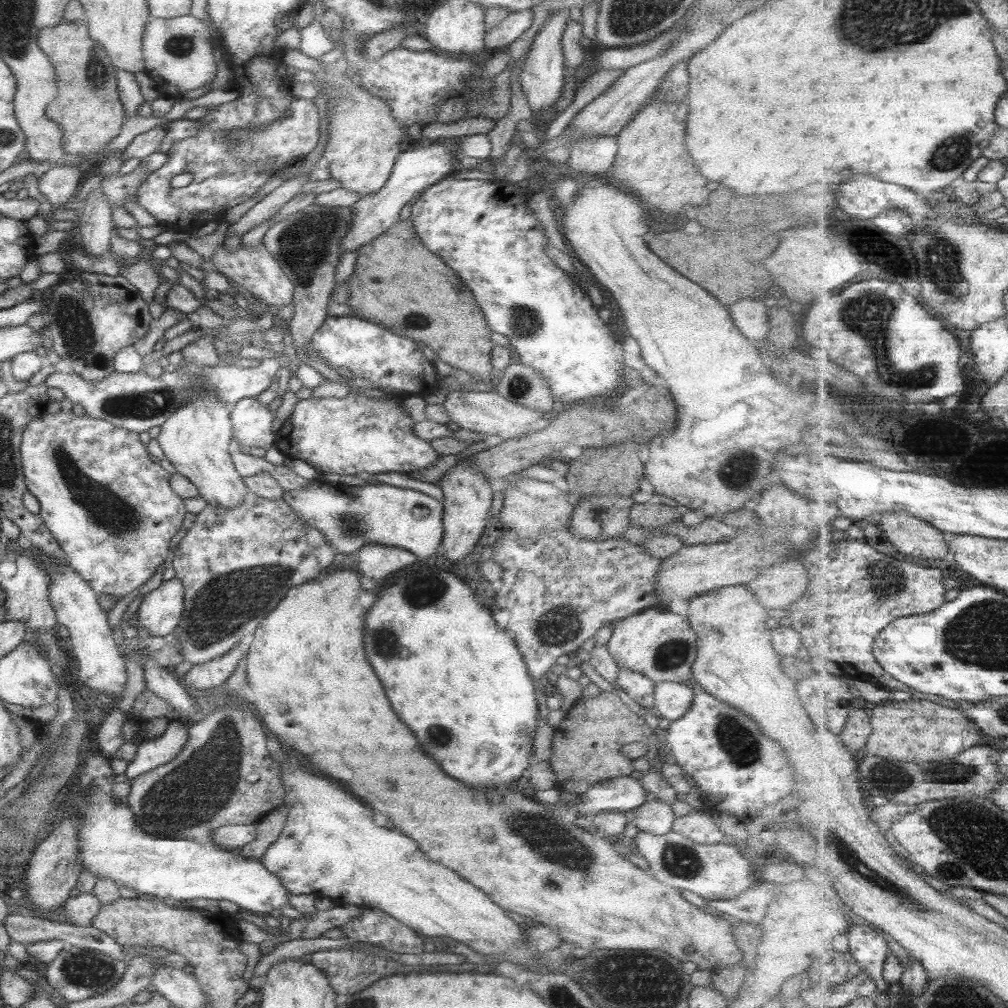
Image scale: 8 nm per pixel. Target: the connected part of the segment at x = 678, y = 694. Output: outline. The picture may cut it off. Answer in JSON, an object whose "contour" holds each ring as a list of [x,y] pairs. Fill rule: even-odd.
{"contour":[[[655,682],[653,689],[653,715],[666,718],[669,722],[685,714],[691,704],[694,692],[688,684]]]}

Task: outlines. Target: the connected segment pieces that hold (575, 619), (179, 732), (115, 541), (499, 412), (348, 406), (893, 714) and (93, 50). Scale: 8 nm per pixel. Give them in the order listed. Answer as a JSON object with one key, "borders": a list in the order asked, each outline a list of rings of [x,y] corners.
{"borders":[[[[563,529],[525,538],[504,531],[492,545],[490,559],[501,568],[501,586],[494,592],[494,609],[509,612],[505,632],[514,640],[531,678],[549,674],[549,668],[558,656],[579,650],[602,625],[612,626],[618,619],[654,607],[656,603],[655,580],[659,578],[661,558],[650,557],[640,545],[621,537],[595,542],[578,538]]],[[[169,722],[165,730],[154,739],[142,740],[136,746],[133,759],[126,764],[124,774],[127,779],[135,778],[143,772],[167,764],[181,752],[187,738],[187,725],[184,722]]],[[[70,410],[40,414],[28,421],[19,440],[21,474],[26,489],[39,503],[39,519],[58,544],[68,568],[93,592],[118,600],[141,587],[171,550],[171,536],[185,516],[183,499],[168,486],[170,475],[149,460],[137,434],[106,420],[75,416]]],[[[475,388],[448,391],[441,406],[450,420],[455,422],[459,428],[475,434],[483,434],[498,442],[523,437],[533,429],[545,426],[547,419],[551,419],[552,414],[550,411],[545,414],[526,406],[516,405],[514,402],[499,396],[494,390],[481,392]]],[[[349,392],[343,398],[324,397],[299,400],[293,406],[291,414],[283,421],[274,434],[273,446],[283,456],[305,462],[317,472],[355,476],[360,472],[377,475],[379,473],[397,473],[409,475],[423,470],[437,460],[437,454],[429,447],[428,442],[416,437],[412,430],[413,420],[403,407],[403,397],[375,401],[361,393]]],[[[929,700],[873,706],[873,728],[875,732],[867,742],[867,710],[853,710],[840,736],[844,744],[849,746],[849,750],[869,750],[870,756],[914,763],[957,758],[968,748],[990,742],[979,725],[971,722],[971,718],[967,718],[961,710],[947,708]]],[[[83,20],[61,21],[51,28],[43,28],[37,33],[38,47],[47,56],[56,76],[57,97],[45,108],[45,116],[53,120],[61,131],[62,152],[80,156],[83,164],[93,164],[101,158],[108,142],[120,133],[124,121],[124,110],[116,90],[115,68],[103,48],[88,36]]]]}

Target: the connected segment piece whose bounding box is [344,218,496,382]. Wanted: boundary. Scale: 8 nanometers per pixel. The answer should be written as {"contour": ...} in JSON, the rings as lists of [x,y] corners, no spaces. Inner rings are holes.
{"contour":[[[409,218],[399,220],[393,228],[388,228],[373,241],[356,250],[355,266],[347,279],[347,304],[350,315],[355,319],[373,321],[389,332],[404,336],[413,342],[419,342],[430,348],[437,359],[456,370],[463,370],[470,376],[477,376],[483,382],[494,380],[496,373],[490,365],[490,350],[493,344],[489,340],[490,330],[484,316],[474,303],[471,292],[453,276],[437,256],[427,252],[414,233]]]}

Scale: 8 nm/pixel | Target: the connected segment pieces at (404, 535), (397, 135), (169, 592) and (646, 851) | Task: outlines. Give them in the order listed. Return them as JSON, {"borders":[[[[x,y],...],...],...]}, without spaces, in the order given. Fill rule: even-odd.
{"borders":[[[[310,481],[311,484],[292,491],[282,491],[282,500],[299,517],[303,524],[314,528],[330,544],[335,553],[356,553],[366,544],[382,544],[402,548],[417,558],[437,556],[437,547],[442,537],[442,504],[433,498],[414,491],[385,484],[368,482],[361,487],[343,484]]],[[[343,57],[330,63],[321,62],[320,59],[317,61],[320,63],[320,80],[314,78],[314,83],[319,86],[319,95],[324,95],[328,114],[327,141],[321,157],[322,164],[328,170],[331,180],[338,182],[343,190],[354,192],[358,199],[367,194],[374,194],[385,184],[397,155],[404,150],[404,145],[409,143],[409,136],[405,127],[391,116],[387,103],[363,91],[359,85],[345,76],[347,64]]],[[[177,578],[144,595],[136,610],[139,631],[156,637],[173,633],[183,615],[182,598],[183,586]]],[[[670,830],[661,835],[639,831],[633,840],[632,851],[645,858],[653,878],[671,888],[693,892],[705,900],[729,900],[751,886],[754,868],[740,855],[736,843],[695,843]]]]}

